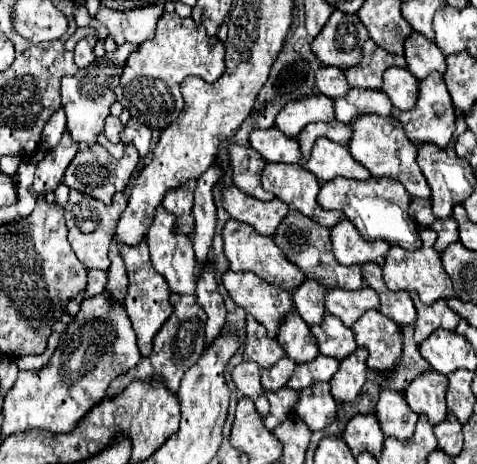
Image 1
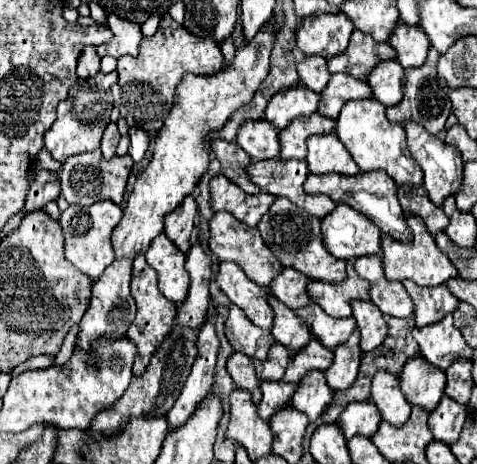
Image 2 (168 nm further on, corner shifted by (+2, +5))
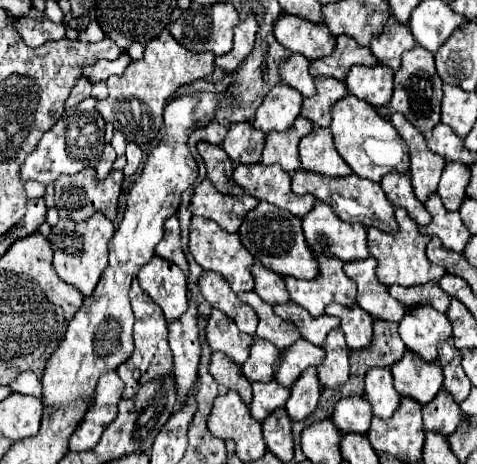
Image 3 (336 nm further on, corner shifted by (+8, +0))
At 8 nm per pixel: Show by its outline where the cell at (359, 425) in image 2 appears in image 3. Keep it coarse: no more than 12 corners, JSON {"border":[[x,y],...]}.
{"border":[[340,399],[332,421],[342,433],[366,435],[372,407]]}

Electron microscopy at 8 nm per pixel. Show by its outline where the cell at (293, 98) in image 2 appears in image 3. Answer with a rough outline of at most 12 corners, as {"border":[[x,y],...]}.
{"border":[[276,85],[256,109],[252,125],[284,131],[300,115],[302,95]]}

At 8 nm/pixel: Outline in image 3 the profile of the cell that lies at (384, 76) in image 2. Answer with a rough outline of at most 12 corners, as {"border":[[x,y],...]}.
{"border":[[354,65],[348,91],[374,107],[392,99],[394,71]]}

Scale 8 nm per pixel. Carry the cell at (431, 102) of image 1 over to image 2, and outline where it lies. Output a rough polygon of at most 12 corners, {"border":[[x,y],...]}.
{"border":[[430,48],[424,66],[406,70],[402,102],[390,122],[444,130],[452,110],[450,88],[436,76],[440,54]]}

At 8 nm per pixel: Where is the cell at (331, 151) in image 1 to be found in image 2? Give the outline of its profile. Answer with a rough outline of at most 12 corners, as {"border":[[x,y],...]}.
{"border":[[336,134],[308,138],[312,174],[360,172]]}

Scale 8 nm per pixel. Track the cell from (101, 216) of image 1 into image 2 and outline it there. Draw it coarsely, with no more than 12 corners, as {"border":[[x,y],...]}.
{"border":[[112,200],[60,214],[66,258],[98,280],[122,218]]}

